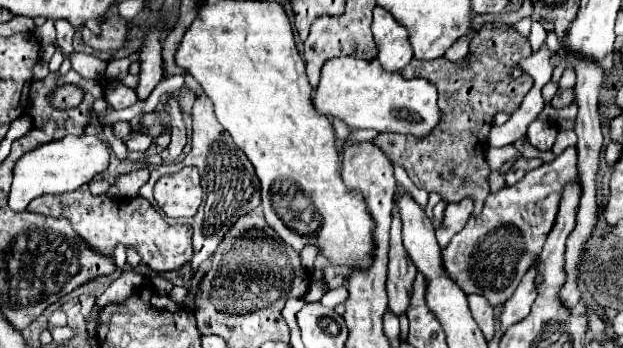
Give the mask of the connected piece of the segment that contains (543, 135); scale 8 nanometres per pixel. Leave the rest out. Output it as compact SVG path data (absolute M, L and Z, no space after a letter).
M540 120L540 122L532 122L528 126L526 138L528 138L528 142L534 148L538 148L538 150L550 150L552 144L554 144L554 140L556 140L556 134L558 134L558 128L556 128L554 122Z

